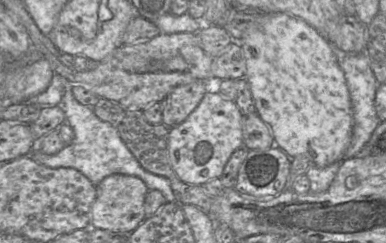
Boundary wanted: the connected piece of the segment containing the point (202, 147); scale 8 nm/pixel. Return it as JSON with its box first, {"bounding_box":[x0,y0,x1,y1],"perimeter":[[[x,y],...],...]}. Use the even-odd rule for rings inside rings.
{"bounding_box":[168,89,243,185],"perimeter":[[[210,89],[199,105],[179,125],[169,129],[168,156],[178,178],[190,185],[204,185],[220,178],[232,153],[243,143],[243,114],[235,101]]]}

